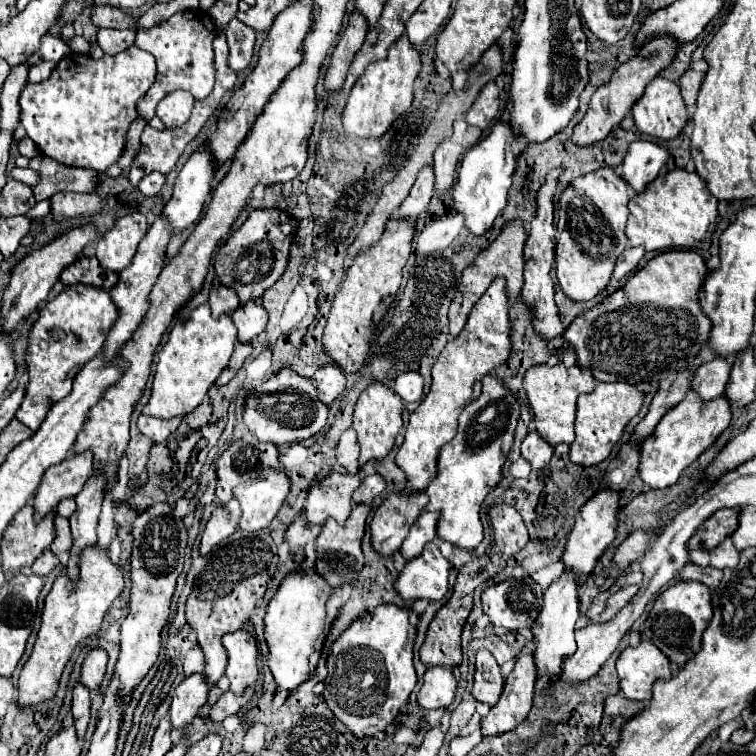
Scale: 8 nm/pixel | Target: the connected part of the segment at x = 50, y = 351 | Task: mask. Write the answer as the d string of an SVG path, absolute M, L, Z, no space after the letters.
M68 285L58 297L40 309L40 319L34 323L30 331L30 345L28 345L28 391L24 403L20 405L16 419L24 423L28 429L36 431L52 403L60 401L72 391L74 377L90 361L104 343L104 337L112 329L118 317L118 309L108 291L96 289L92 285Z

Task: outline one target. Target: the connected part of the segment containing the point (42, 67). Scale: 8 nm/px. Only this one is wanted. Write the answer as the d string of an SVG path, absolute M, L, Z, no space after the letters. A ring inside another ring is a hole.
M42 61L42 63L34 65L34 67L30 67L30 69L28 69L26 85L28 85L28 83L40 83L40 81L46 81L46 79L50 77L50 73L52 73L54 67L56 67L56 63L52 63L52 61Z

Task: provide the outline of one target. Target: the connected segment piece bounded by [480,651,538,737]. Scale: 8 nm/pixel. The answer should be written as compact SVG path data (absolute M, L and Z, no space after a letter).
M526 651L516 659L512 673L506 677L506 685L498 703L480 723L484 737L512 731L516 725L520 725L526 719L532 707L536 679L538 673L532 651Z

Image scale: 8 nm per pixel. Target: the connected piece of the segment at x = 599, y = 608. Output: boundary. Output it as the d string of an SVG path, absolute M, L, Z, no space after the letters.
M634 565L624 577L620 577L620 581L616 581L608 591L600 593L594 599L594 603L588 609L588 617L594 623L610 621L620 609L624 609L624 605L628 605L628 601L632 601L632 597L640 589L642 579L644 579L642 569L638 565Z

